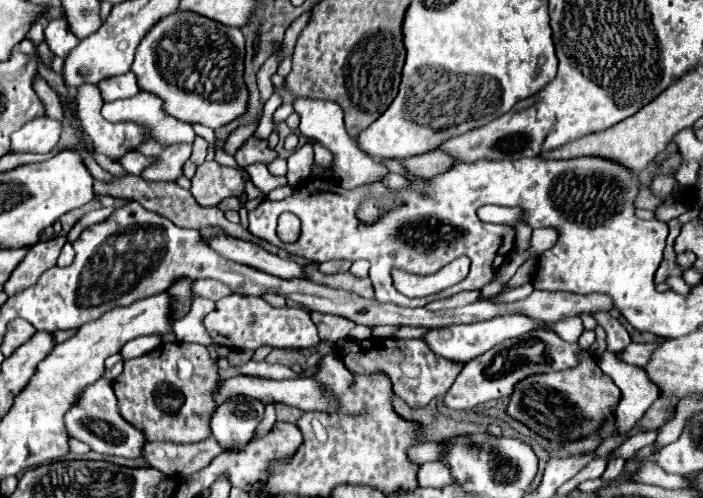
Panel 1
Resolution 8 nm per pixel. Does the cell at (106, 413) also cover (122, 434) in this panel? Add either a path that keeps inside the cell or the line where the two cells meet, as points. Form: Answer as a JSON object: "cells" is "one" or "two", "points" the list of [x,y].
{"cells":"one","points":[[118,423]]}

